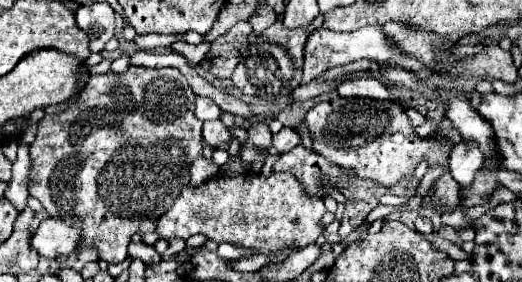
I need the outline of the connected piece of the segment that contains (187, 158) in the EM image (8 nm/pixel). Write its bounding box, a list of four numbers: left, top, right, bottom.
[30,67,202,263]

